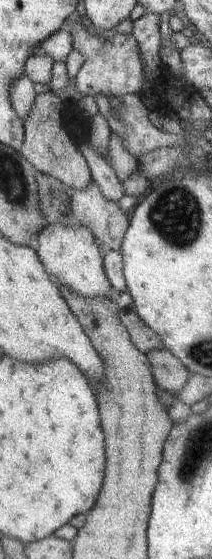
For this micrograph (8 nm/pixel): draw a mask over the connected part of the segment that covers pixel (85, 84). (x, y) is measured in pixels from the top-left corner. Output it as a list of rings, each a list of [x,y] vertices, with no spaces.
[[[77,16],[67,19],[64,29],[71,35],[71,49],[76,49],[85,58],[76,80],[81,96],[94,93],[106,93],[113,98],[128,94],[138,96],[146,89],[142,54],[132,34],[116,33],[112,39],[102,41],[93,33],[87,33]]]

